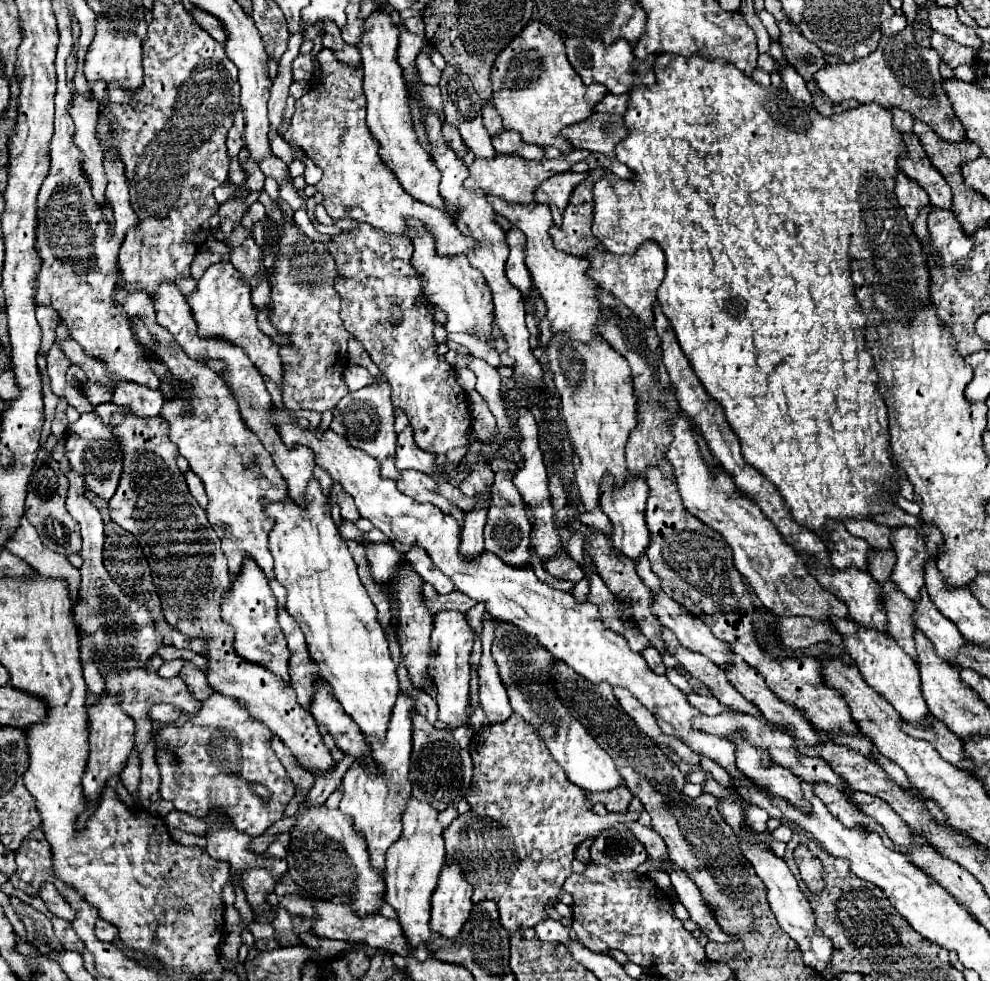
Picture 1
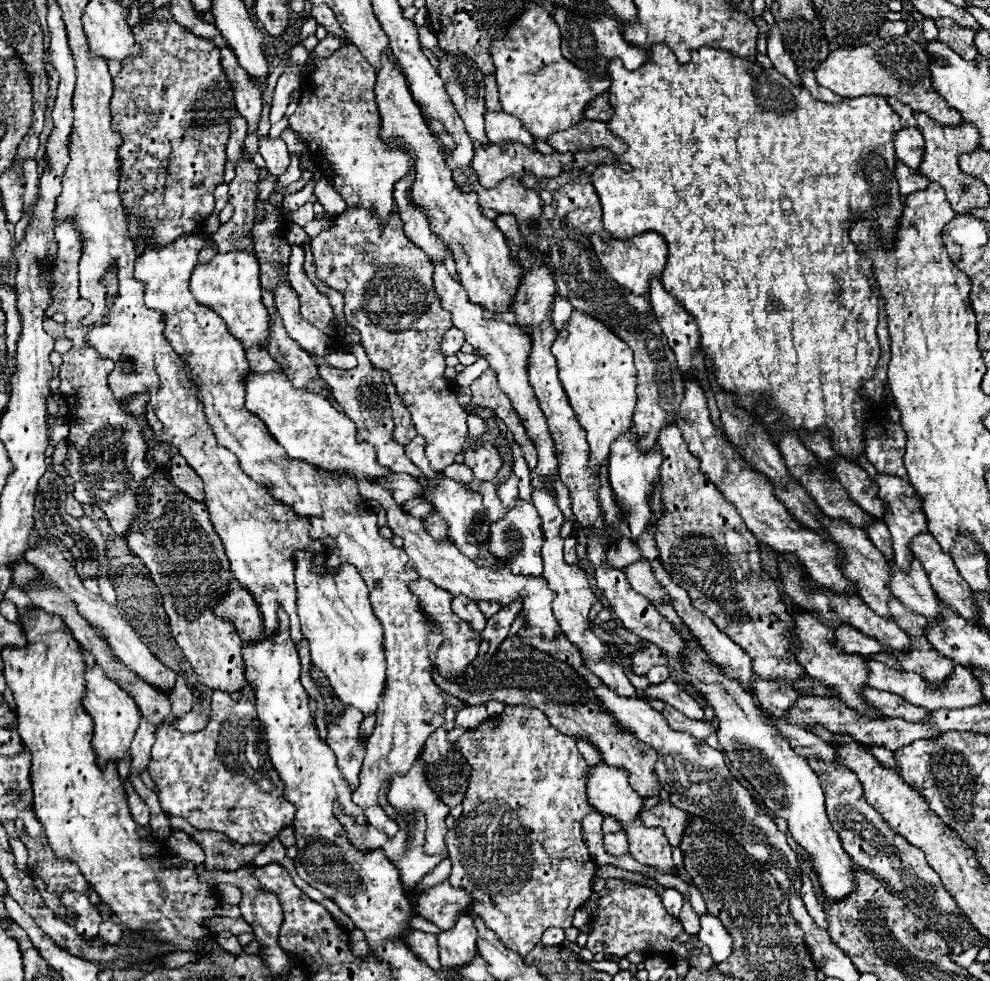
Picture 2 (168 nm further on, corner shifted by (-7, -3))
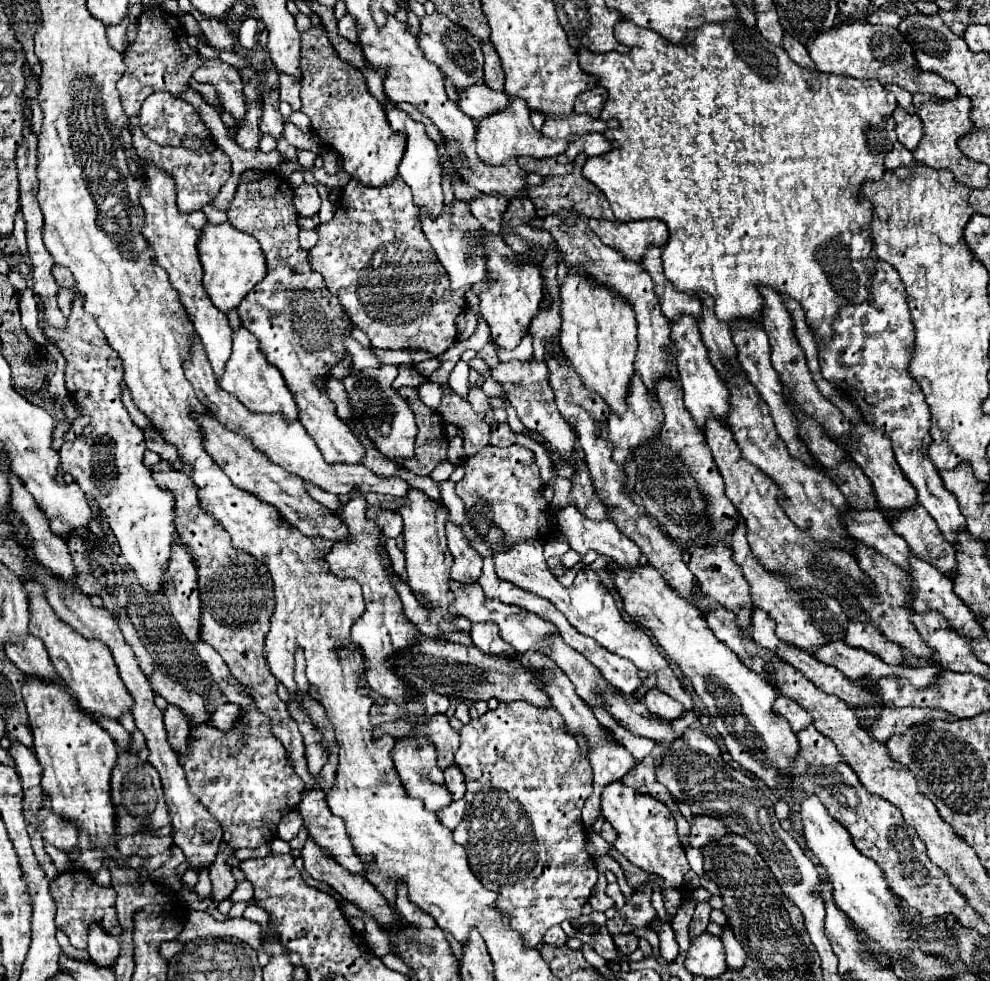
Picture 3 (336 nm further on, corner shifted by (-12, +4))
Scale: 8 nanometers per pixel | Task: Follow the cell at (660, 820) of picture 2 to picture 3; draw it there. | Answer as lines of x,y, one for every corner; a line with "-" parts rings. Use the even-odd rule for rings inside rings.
698,815
690,825
690,847
704,847
710,841
722,839
724,835
732,833
722,821
706,815

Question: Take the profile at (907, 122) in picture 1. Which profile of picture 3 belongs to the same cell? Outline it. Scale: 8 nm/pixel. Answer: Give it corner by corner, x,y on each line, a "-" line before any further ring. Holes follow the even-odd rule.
886,85
886,89
888,91
892,91
894,95
896,95
896,101
898,101
898,105
906,111
906,113
914,113
914,105
912,105
912,95
908,93
908,91
904,91
902,87
898,87
898,85

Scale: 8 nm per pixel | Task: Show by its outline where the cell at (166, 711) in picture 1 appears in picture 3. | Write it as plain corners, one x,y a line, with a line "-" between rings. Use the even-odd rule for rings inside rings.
226,703
212,713
212,725
220,731
230,731
240,721
240,707
234,703

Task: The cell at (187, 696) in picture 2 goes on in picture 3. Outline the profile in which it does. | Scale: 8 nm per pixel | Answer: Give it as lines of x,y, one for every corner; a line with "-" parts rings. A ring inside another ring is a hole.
168,705
164,709
164,727
168,733
168,743
176,755
184,755
188,751
188,717
174,705

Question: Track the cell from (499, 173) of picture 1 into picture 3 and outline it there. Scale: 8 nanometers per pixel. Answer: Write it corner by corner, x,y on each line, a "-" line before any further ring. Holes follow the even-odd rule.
510,99
508,107
504,111
496,111
492,115
486,115
480,119
476,127
476,153
484,163
494,163
502,165
510,157
534,157
534,159
544,159
544,157
556,157
564,153
568,147
568,141
554,141
544,137
540,131
536,131
530,123
530,109
522,99

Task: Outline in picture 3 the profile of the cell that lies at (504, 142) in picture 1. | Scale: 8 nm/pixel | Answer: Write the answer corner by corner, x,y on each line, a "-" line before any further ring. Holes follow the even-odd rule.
486,81
476,83
468,87
468,91
458,93
458,107
472,119
482,119
498,109
504,109
506,105
508,105
508,97
504,93
492,91
486,85

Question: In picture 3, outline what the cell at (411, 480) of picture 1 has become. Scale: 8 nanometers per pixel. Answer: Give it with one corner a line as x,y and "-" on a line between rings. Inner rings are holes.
196,337
196,343
192,343
192,359
184,363
184,375
188,375
188,381
192,383
196,397
200,399
200,403
204,403
204,407
208,407
230,431
250,437
258,451
262,451
272,463
284,467
288,473
294,473
304,481
310,481
334,495
344,495
358,489
360,493
390,493
394,497
400,497
400,495
406,495
406,491
410,489
406,481
398,477
392,477
392,479
376,477
364,465
344,465
344,463
328,465
320,455
320,449
316,447
316,443
312,443
312,437
304,431
300,421
284,423
282,415
256,415
254,411
248,411
234,395
226,393
216,385
216,377
208,363
208,357
204,355
204,345
200,343
200,337

